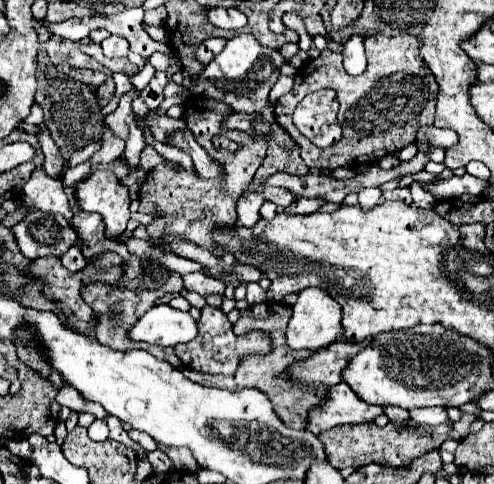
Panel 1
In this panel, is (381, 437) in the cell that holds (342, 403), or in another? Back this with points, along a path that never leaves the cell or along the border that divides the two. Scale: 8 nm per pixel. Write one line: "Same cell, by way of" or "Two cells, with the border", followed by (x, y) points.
Two cells, with the border (318, 435), (335, 426), (374, 422)

